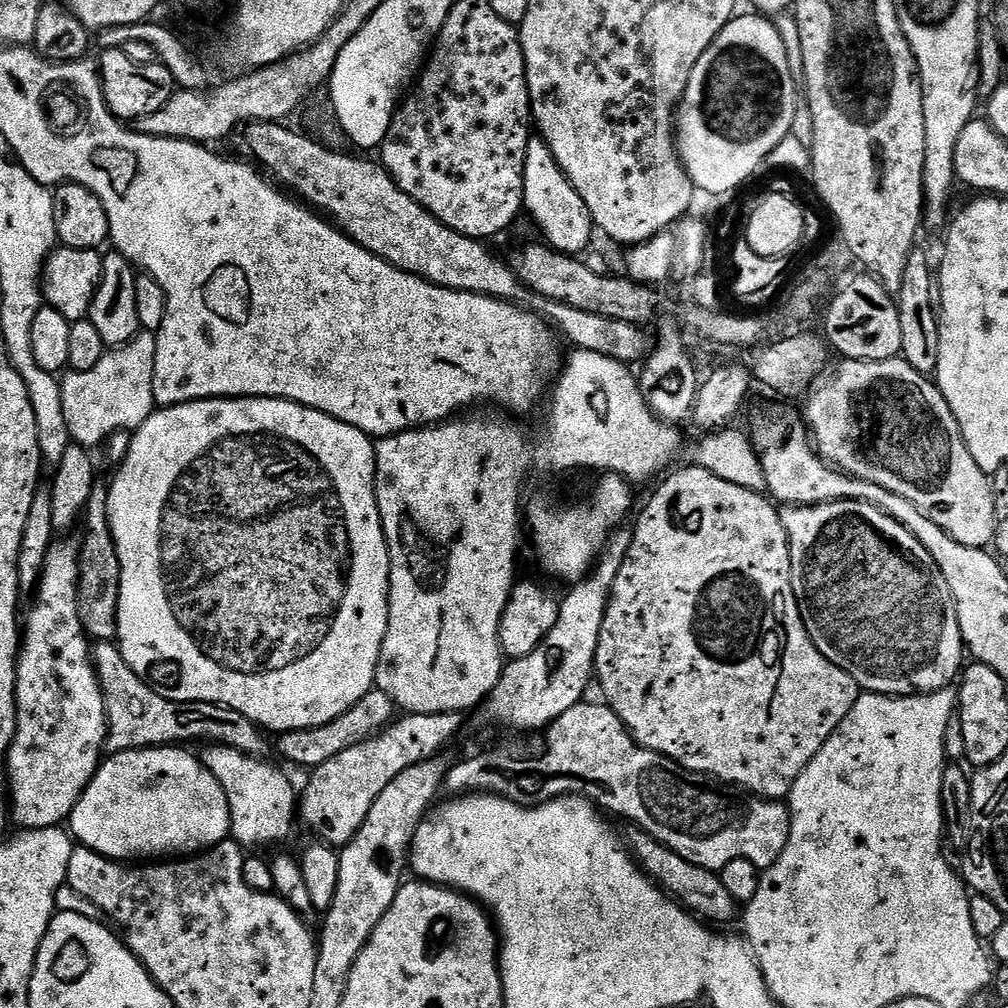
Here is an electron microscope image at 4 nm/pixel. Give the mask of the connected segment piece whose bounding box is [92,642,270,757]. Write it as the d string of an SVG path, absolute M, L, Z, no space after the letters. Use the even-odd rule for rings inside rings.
M97 643L92 648L92 662L96 665L96 677L106 702L106 748L109 753L132 752L135 748L176 746L184 742L180 740L208 740L204 742L209 745L225 744L258 757L263 757L264 751L270 748L269 737L260 725L238 714L238 710L230 710L220 704L179 704L162 698L162 694L158 694L151 684L140 680L138 674L130 670L128 663L120 657L115 643Z

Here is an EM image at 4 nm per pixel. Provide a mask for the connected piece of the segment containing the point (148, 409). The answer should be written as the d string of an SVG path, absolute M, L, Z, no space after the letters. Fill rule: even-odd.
M145 330L137 332L129 344L113 347L104 353L101 361L92 370L83 372L69 371L63 377L60 385L62 394L62 410L66 414L68 435L75 443L89 450L103 445L109 436L115 432L131 433L142 426L146 418L150 418L157 407L154 398L154 354L156 353L156 338L153 333Z

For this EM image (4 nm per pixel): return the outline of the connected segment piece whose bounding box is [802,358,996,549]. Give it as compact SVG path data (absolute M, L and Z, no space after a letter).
M903 358L878 362L841 359L839 363L833 372L825 371L812 381L806 396L808 405L802 411L818 455L848 476L869 480L882 486L882 490L902 494L902 498L914 502L934 526L942 526L954 542L987 549L996 539L996 492L988 481L991 480L989 473L974 462L939 388Z

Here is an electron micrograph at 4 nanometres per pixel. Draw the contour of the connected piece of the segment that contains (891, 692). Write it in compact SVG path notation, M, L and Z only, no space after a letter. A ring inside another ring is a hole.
M835 500L825 504L798 504L784 506L779 509L780 521L786 530L786 538L790 546L790 566L792 567L792 585L796 601L800 607L800 617L806 626L808 636L818 646L818 650L834 666L846 670L864 692L879 692L882 696L920 696L924 692L937 692L943 688L953 687L966 664L966 649L962 630L958 626L956 603L950 594L950 586L946 586L946 578L942 578L942 570L934 562L930 550L910 534L890 514L878 510L878 506L870 506L870 502L861 500Z

